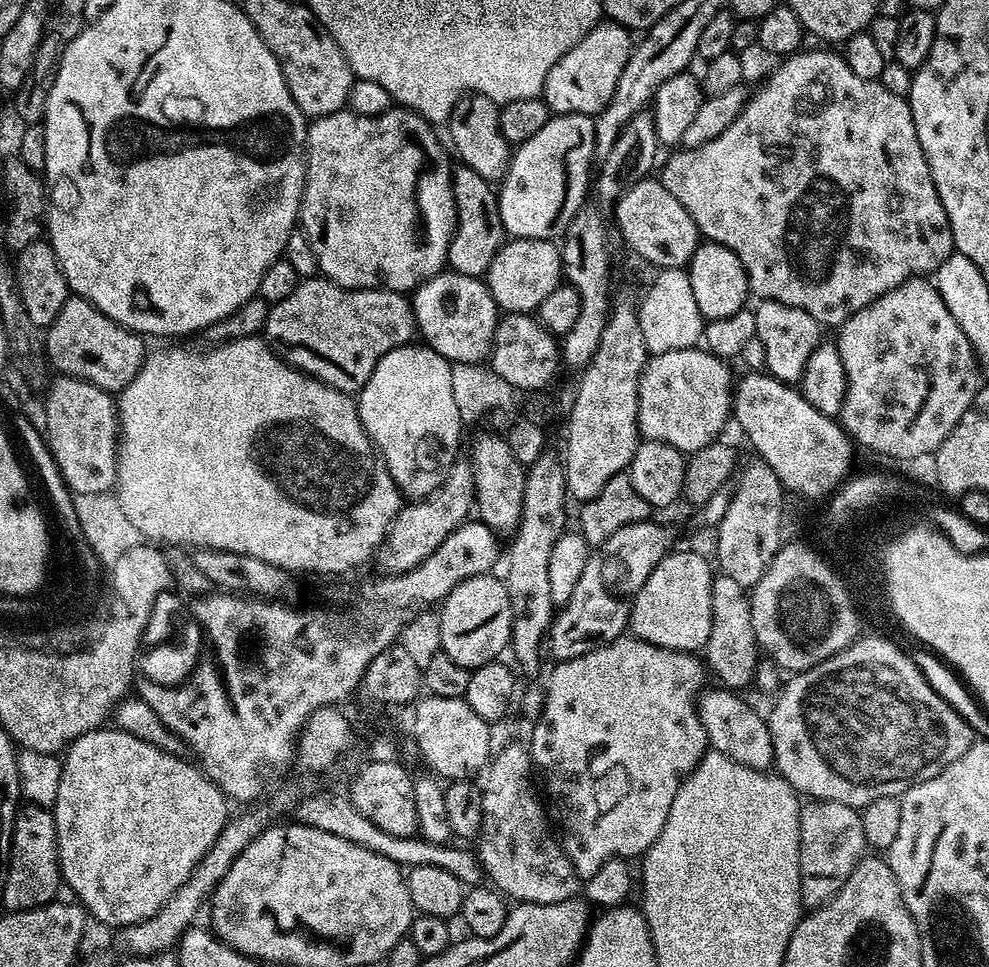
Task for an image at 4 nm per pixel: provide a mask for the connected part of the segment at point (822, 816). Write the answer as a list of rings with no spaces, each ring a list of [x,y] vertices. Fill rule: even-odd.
[[[809,799],[800,806],[800,902],[805,909],[815,910],[840,893],[840,887],[865,855],[860,813],[855,808],[833,800]]]

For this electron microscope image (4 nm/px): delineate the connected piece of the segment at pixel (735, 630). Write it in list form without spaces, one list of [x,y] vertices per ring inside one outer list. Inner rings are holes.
[[[721,574],[712,578],[712,621],[706,649],[707,667],[719,683],[729,690],[744,690],[753,683],[758,663],[758,645],[752,625],[752,602],[749,593],[733,579]]]

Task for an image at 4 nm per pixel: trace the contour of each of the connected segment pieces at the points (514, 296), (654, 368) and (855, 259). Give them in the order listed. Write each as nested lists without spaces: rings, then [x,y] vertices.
[[[509,239],[501,243],[494,254],[486,273],[486,283],[497,309],[505,313],[535,313],[542,298],[562,283],[561,249],[551,240]]]
[[[703,347],[657,352],[644,365],[638,382],[636,427],[644,440],[660,440],[691,454],[717,439],[716,431],[730,420],[734,375],[721,357]]]
[[[820,48],[813,52],[801,50],[793,52],[777,64],[780,65],[769,74],[768,81],[757,92],[753,91],[749,95],[738,118],[734,118],[734,122],[730,122],[730,126],[726,126],[718,138],[699,144],[697,148],[681,147],[676,150],[680,152],[674,153],[665,162],[664,169],[658,173],[658,179],[674,198],[678,198],[678,202],[682,202],[682,206],[686,206],[705,241],[726,246],[736,255],[738,262],[742,262],[748,279],[748,290],[753,297],[806,310],[806,314],[810,314],[810,318],[822,326],[839,326],[846,318],[882,294],[897,288],[902,282],[935,273],[936,267],[954,251],[952,231],[946,210],[932,181],[924,151],[918,142],[912,111],[905,97],[890,94],[890,90],[886,90],[886,86],[882,86],[879,80],[858,78],[858,74],[850,70],[839,51],[823,52]]]

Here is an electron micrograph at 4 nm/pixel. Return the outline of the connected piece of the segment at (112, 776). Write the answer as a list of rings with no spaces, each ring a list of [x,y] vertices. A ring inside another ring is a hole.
[[[115,726],[98,727],[92,732],[82,734],[67,745],[60,766],[56,803],[50,809],[50,819],[54,825],[54,860],[55,863],[60,863],[60,872],[64,875],[69,890],[77,896],[73,897],[79,901],[85,913],[95,923],[107,926],[115,926],[114,924],[127,926],[154,915],[174,891],[188,882],[187,878],[192,872],[192,867],[196,868],[201,863],[205,853],[215,843],[224,825],[228,823],[230,819],[228,807],[230,807],[230,804],[224,793],[204,775],[195,763],[192,763],[193,765],[187,764],[186,761],[179,760],[180,758],[179,755],[164,752],[150,742],[142,742],[142,738],[134,738],[134,734],[123,732],[121,728]]]

